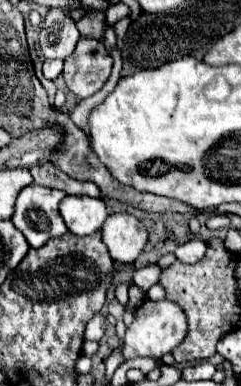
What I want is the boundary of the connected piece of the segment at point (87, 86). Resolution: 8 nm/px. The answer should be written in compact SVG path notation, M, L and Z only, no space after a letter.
M80 39L74 53L64 61L64 81L68 89L86 99L102 89L112 71L112 57L96 39Z

